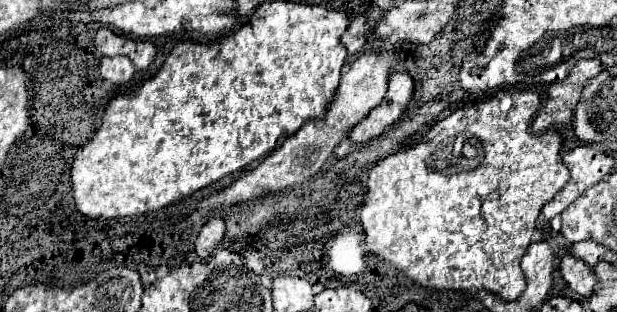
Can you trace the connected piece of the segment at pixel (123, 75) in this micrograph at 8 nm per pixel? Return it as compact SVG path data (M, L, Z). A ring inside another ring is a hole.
M115 56L115 58L103 58L99 66L101 78L113 84L125 84L133 78L135 68L127 56Z

